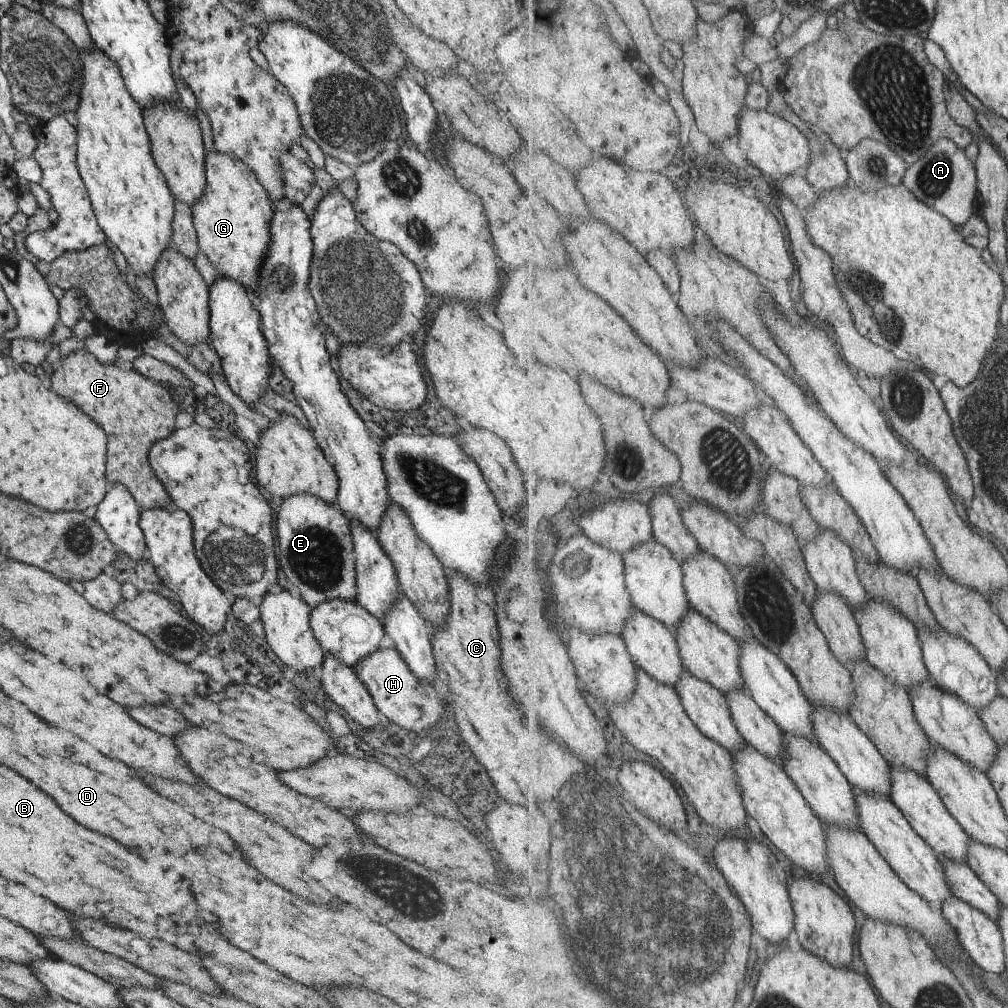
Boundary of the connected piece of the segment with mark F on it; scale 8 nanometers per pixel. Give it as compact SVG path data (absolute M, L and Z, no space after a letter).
M78 349L54 365L50 382L54 393L75 404L106 434L106 480L125 486L141 510L151 507L169 509L172 504L169 495L153 474L148 461L152 442L169 436L176 428L174 418L178 413L177 404L167 389L133 368L121 370L115 362L101 364L89 351Z

